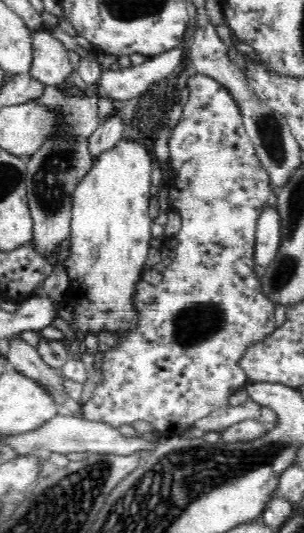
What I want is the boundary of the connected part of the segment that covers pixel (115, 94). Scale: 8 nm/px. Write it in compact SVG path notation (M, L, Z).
M179 47L148 57L141 65L116 71L107 69L101 72L101 79L98 79L97 97L122 102L139 99L175 69L180 71L185 63L182 47Z

